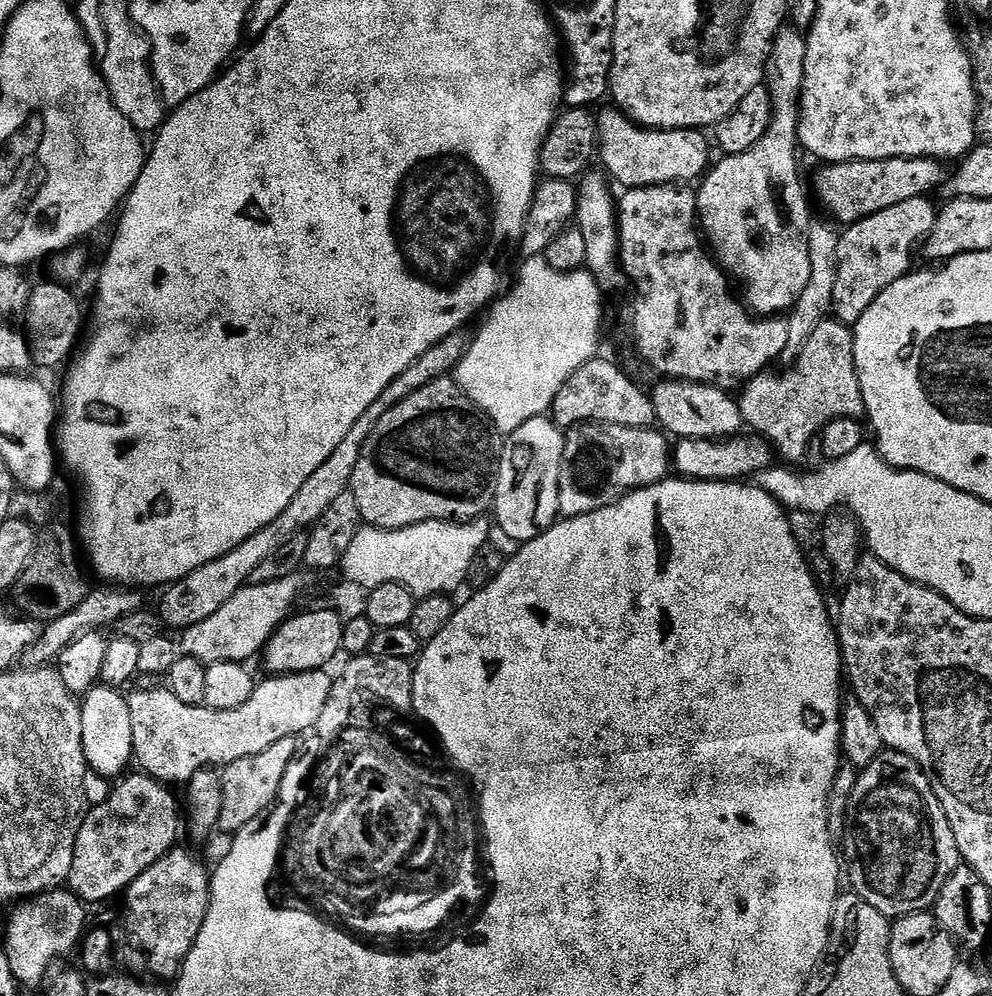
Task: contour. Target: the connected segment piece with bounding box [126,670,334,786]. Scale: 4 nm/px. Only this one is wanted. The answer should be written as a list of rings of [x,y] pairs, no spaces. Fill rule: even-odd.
[[[327,671],[299,672],[289,676],[273,675],[272,680],[260,680],[256,689],[250,694],[250,702],[242,702],[238,710],[214,710],[198,704],[187,704],[174,698],[167,686],[156,689],[129,691],[127,700],[130,708],[131,729],[133,730],[133,757],[140,763],[141,773],[153,776],[165,786],[172,784],[187,785],[194,774],[203,768],[227,766],[242,758],[250,758],[254,754],[262,754],[262,750],[270,750],[274,742],[291,736],[303,737],[303,732],[311,733],[316,727],[318,718],[322,718],[322,709],[326,706],[326,698],[330,698],[330,690],[334,683]]]

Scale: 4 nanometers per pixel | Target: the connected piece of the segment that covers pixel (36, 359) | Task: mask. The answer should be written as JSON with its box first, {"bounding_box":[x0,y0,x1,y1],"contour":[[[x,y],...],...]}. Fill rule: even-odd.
{"bounding_box":[22,282,86,369],"contour":[[[55,282],[47,283],[40,285],[37,283],[33,287],[28,309],[24,311],[22,317],[28,353],[32,356],[33,365],[37,369],[39,367],[56,368],[59,364],[64,363],[64,365],[67,365],[70,357],[77,351],[78,345],[82,340],[82,333],[86,328],[86,308],[84,312],[79,298],[72,293],[75,291],[71,287],[62,284]],[[80,331],[82,331],[81,336]],[[76,343],[78,343],[77,348]],[[68,355],[70,355],[69,360]]]}

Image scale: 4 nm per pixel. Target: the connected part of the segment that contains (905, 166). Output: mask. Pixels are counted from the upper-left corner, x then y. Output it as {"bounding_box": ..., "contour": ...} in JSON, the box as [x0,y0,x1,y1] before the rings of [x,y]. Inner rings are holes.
{"bounding_box":[810,158,946,226],"contour":[[[886,158],[885,160],[851,160],[850,162],[846,162],[845,164],[824,164],[820,166],[820,169],[816,172],[816,177],[813,178],[812,184],[810,180],[810,188],[814,193],[816,191],[816,196],[820,199],[820,204],[825,208],[826,211],[829,212],[830,215],[833,216],[836,220],[841,220],[841,225],[847,226],[849,224],[857,224],[860,220],[864,220],[867,216],[873,216],[874,214],[878,214],[878,210],[886,210],[890,206],[898,206],[902,202],[910,202],[914,198],[918,198],[919,196],[927,197],[928,192],[932,192],[936,187],[943,185],[946,180],[946,171],[944,172],[945,165],[941,163],[939,160],[927,160],[926,158]]]}

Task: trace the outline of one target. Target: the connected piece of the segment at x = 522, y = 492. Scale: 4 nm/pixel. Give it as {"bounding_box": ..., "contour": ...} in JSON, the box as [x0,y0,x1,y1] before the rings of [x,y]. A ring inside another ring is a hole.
{"bounding_box":[494,415,565,542],"contour":[[[547,415],[530,418],[530,422],[522,422],[518,430],[507,433],[504,453],[500,459],[500,473],[496,479],[494,517],[496,516],[497,522],[500,523],[499,531],[508,535],[513,542],[537,540],[546,529],[556,523],[560,516],[558,490],[565,439],[565,433]]]}

